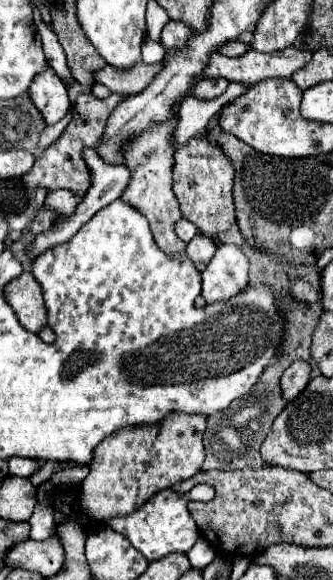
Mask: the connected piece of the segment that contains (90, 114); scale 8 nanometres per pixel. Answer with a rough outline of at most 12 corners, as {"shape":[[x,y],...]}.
{"shape":[[81,93],[71,123],[23,175],[29,191],[83,197],[109,115],[127,95]]}

